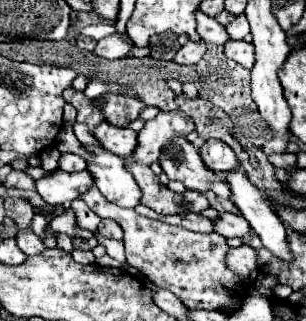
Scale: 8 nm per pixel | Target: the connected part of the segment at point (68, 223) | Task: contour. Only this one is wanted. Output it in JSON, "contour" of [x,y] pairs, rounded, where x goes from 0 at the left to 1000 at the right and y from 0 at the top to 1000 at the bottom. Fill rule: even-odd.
{"contour":[[[225,648],[212,651],[203,670],[173,679],[163,692],[163,707],[176,723],[206,726],[242,741],[252,738],[242,717],[245,695],[245,664],[232,648]]]}

